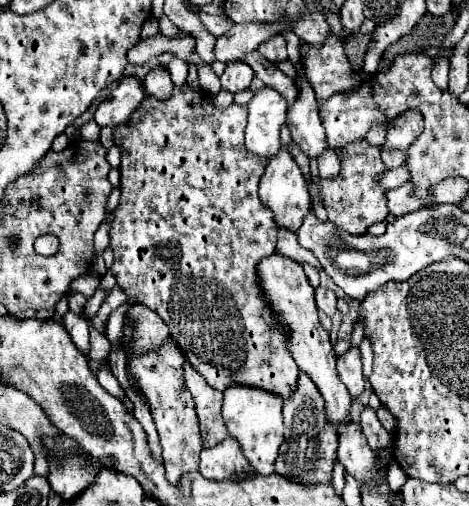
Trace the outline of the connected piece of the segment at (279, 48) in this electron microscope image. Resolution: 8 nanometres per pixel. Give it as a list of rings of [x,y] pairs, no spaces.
[[[274,36],[268,42],[258,46],[258,52],[262,56],[266,56],[270,62],[280,62],[286,60],[286,40],[284,36]]]

